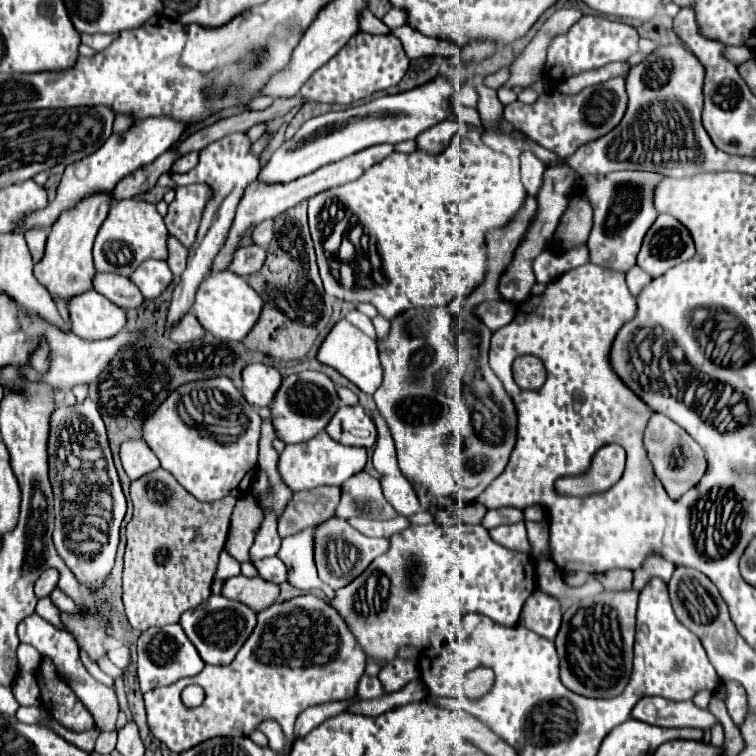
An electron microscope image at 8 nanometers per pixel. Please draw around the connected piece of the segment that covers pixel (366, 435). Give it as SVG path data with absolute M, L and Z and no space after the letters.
M360 404L340 406L340 410L326 426L326 432L330 434L332 440L344 446L370 448L376 444L376 426L370 414Z

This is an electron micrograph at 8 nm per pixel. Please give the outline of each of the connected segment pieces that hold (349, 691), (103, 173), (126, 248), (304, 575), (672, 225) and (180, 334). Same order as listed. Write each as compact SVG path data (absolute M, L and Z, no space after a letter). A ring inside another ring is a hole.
M304 594L282 604L272 604L270 608L258 612L258 624L250 638L244 642L236 658L228 666L208 664L200 674L192 678L182 678L170 686L154 688L144 694L146 714L150 732L164 742L172 752L184 752L214 736L250 736L264 720L276 720L288 738L294 738L292 728L296 716L316 704L348 700L356 696L358 682L364 676L366 654L358 650L354 636L350 636L344 620L330 608L322 598ZM190 684L204 688L206 698L198 708L188 708L182 704L182 690Z
M142 120L142 124L138 124L138 128L126 130L124 134L112 134L102 148L98 148L94 154L70 164L64 174L62 174L62 182L58 186L56 198L42 210L34 210L28 212L14 228L16 234L26 234L28 230L42 226L42 228L50 228L62 212L72 210L80 200L90 198L94 194L108 194L114 190L114 186L130 176L132 172L140 170L146 164L152 164L158 156L162 156L162 152L166 152L184 132L186 128L182 128L182 124L170 124L170 120Z
M138 198L112 204L108 218L98 230L98 236L94 242L96 272L112 272L112 274L130 278L144 260L150 260L150 258L166 260L168 258L168 236L170 234L164 224L164 218L160 216L154 204L146 200L138 200Z
M314 526L314 528L306 528L306 530L296 532L296 534L292 534L292 536L286 536L286 538L282 540L282 548L280 548L280 552L278 552L278 558L284 560L286 566L288 566L288 582L290 582L292 586L300 588L300 590L322 588L322 580L318 578L318 574L316 574L316 564L314 564L314 532L316 532L316 528L318 528L318 526Z
M660 214L644 236L638 266L658 278L668 268L694 256L694 242L688 228L670 214Z
M188 312L184 316L182 324L178 324L178 328L170 330L170 340L178 342L178 344L182 344L182 342L194 342L194 340L204 338L204 334L206 334L206 330L198 322L198 318L192 312Z

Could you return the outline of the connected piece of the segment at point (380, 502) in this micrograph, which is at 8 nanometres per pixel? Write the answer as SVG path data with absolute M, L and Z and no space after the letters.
M366 472L354 474L346 484L342 484L342 500L338 504L336 516L350 518L370 518L370 520L392 520L398 512L386 502L380 480L368 476Z

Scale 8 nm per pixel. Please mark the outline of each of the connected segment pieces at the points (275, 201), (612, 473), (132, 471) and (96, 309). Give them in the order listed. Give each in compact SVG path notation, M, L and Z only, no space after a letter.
M390 144L370 146L370 148L366 148L366 150L362 150L362 152L356 152L356 154L348 156L348 158L344 158L344 160L340 160L340 162L322 166L322 168L318 168L316 172L312 172L312 174L308 174L308 176L302 176L302 178L296 178L296 180L286 182L286 184L284 184L284 182L282 182L282 184L280 184L280 182L264 182L264 180L260 180L260 178L252 180L252 182L246 186L246 190L244 190L244 194L242 194L242 198L240 198L240 202L238 202L236 216L234 216L234 222L232 222L232 226L230 226L228 238L226 238L224 246L220 248L220 252L216 254L216 258L214 258L212 266L210 266L210 272L224 272L224 270L228 270L230 262L234 260L236 250L240 248L242 238L244 238L256 224L260 224L260 222L264 222L264 220L268 220L268 218L276 218L278 214L282 214L282 212L298 206L300 202L310 200L312 196L316 196L316 194L320 194L320 192L324 192L324 190L330 190L330 188L342 186L342 184L346 184L346 182L358 180L368 168L372 168L374 164L378 164L380 160L384 160L386 156L390 156L392 152L394 152L394 146L390 146Z
M608 444L594 454L591 466L580 476L556 480L556 490L566 496L590 496L612 488L624 472L626 452L618 444Z
M144 440L124 442L120 448L120 460L130 480L138 480L144 474L150 474L160 468L160 460Z
M96 290L68 302L72 332L86 340L112 338L126 328L126 312Z

